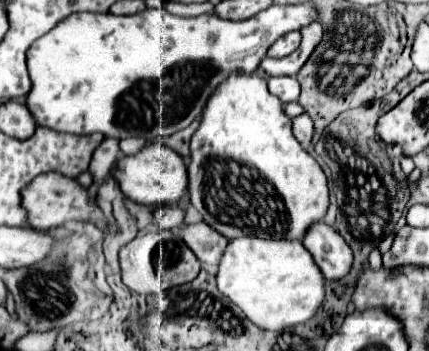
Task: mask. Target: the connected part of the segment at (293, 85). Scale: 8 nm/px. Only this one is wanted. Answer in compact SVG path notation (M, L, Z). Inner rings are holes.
M270 77L268 89L272 95L276 95L282 103L296 101L300 95L300 83L296 77Z

